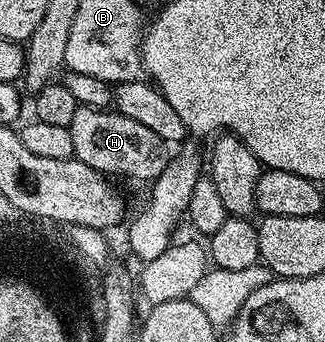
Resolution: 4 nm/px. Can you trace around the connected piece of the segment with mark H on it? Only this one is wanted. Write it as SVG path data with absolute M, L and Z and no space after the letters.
M88 104L77 106L74 110L74 122L68 127L73 138L88 136L88 141L77 142L72 151L75 159L86 162L96 172L129 176L132 180L156 181L165 170L170 157L169 141L158 138L154 130L126 118L122 113L107 108L92 108Z

